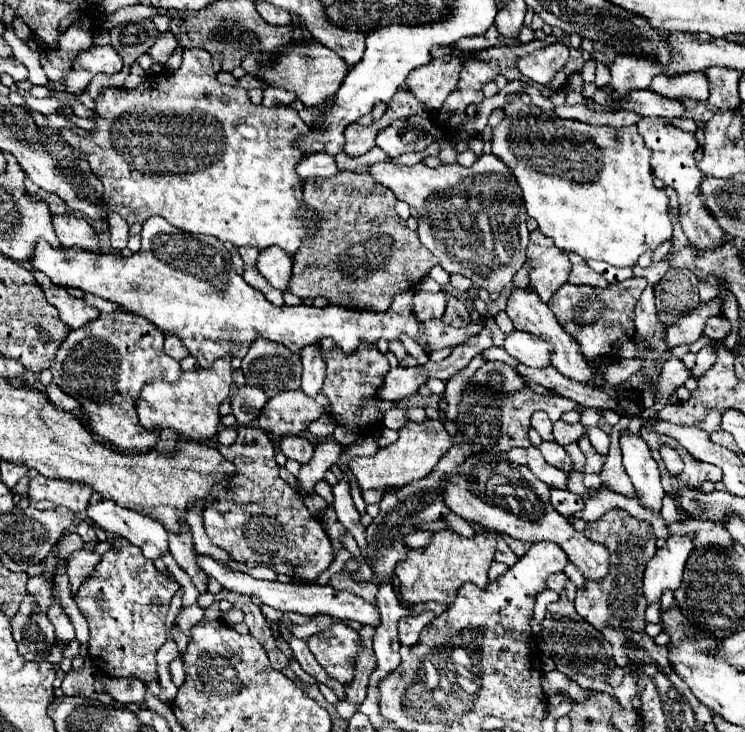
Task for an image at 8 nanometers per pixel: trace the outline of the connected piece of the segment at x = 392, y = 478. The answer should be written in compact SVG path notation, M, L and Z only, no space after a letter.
M427 418L423 424L407 422L399 430L397 442L393 442L385 448L379 448L377 454L373 454L373 456L355 456L349 462L349 470L357 478L361 492L371 490L371 488L379 488L379 490L399 488L399 486L405 486L405 484L411 484L411 482L425 478L435 468L439 458L451 448L451 442L453 440L441 420Z

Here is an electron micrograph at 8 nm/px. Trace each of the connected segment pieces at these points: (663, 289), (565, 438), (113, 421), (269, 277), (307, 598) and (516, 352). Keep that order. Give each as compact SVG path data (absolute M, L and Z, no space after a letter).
M671 268L655 284L655 304L657 316L663 324L671 324L677 316L691 312L701 302L699 298L699 280L693 272L683 268Z
M559 420L559 422L553 424L553 434L555 434L557 444L565 446L565 444L577 442L577 438L581 438L585 434L585 426L581 426L581 424L565 424L565 422Z
M99 314L95 322L69 332L51 366L53 382L81 404L89 426L121 452L141 454L157 444L157 434L141 426L135 402L141 388L155 378L177 382L181 376L179 362L163 352L163 338L165 334L153 324L145 324L141 316Z
M265 248L261 250L257 258L257 270L263 274L263 278L277 290L287 292L289 280L291 280L291 264L293 260L289 254L285 254L281 248Z
M195 554L195 560L197 560L197 566L209 578L215 578L225 590L247 594L249 598L259 598L263 604L273 606L273 608L277 608L281 612L297 612L297 614L305 614L305 616L329 614L329 616L339 618L339 620L357 620L361 624L373 624L373 626L379 624L379 612L377 612L377 608L373 604L365 602L363 598L359 598L355 594L349 594L349 592L343 592L343 590L335 590L329 584L325 584L325 586L315 586L315 584L311 584L311 586L297 586L297 584L257 580L257 578L249 576L249 574L235 572L229 566L223 566L221 562L217 562L217 560L213 560L211 556L205 556L205 554Z
M515 328L513 332L505 334L503 348L509 356L517 358L521 364L527 364L531 368L545 368L551 364L551 346L537 336L529 336L529 332L521 332Z

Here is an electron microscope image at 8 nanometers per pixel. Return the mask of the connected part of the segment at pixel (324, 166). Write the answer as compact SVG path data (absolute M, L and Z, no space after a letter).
M329 154L305 156L297 164L297 174L301 178L309 178L309 176L333 176L337 172L339 170L337 170L337 164L335 164L335 156L329 156Z

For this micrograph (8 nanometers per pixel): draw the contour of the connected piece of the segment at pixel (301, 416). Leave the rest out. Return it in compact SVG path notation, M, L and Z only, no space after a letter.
M301 390L279 392L267 400L257 418L257 424L269 434L297 434L301 430L307 430L309 422L327 412L329 402L321 392L315 400L307 398Z

